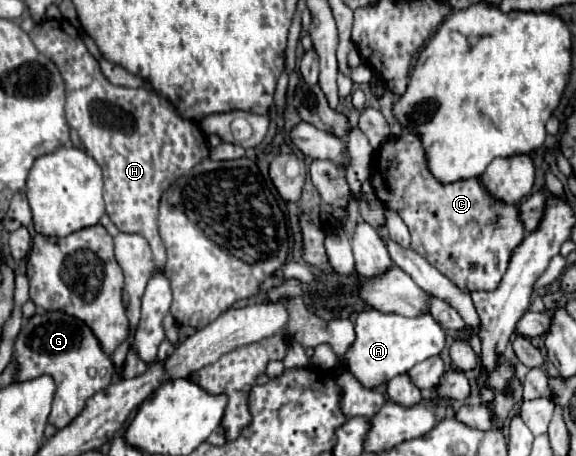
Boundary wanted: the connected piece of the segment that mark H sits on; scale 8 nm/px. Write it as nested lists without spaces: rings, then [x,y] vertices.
[[[45,19],[41,23],[35,25],[35,29],[29,33],[31,41],[35,43],[35,47],[47,55],[61,71],[61,77],[65,81],[65,115],[67,115],[67,123],[71,127],[71,141],[77,149],[85,151],[89,157],[93,157],[99,167],[103,169],[103,181],[105,181],[105,205],[107,205],[107,215],[111,217],[111,221],[115,223],[115,227],[123,233],[137,233],[143,235],[153,251],[153,263],[155,263],[155,273],[147,283],[145,295],[143,295],[143,311],[141,311],[141,323],[137,327],[135,333],[135,349],[139,353],[139,357],[145,363],[153,363],[157,361],[157,349],[159,343],[165,337],[165,329],[163,329],[163,321],[169,315],[171,309],[171,283],[165,275],[165,245],[157,233],[157,209],[159,209],[159,197],[161,193],[181,175],[185,175],[187,171],[191,171],[201,159],[205,159],[209,155],[209,147],[205,141],[203,131],[199,129],[197,123],[193,121],[185,121],[181,117],[177,117],[177,113],[173,111],[173,105],[159,97],[155,91],[145,89],[145,87],[113,87],[101,73],[99,63],[95,61],[95,57],[87,51],[79,31],[65,19]]]

